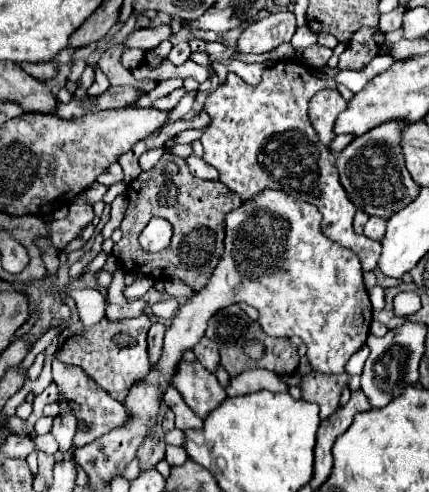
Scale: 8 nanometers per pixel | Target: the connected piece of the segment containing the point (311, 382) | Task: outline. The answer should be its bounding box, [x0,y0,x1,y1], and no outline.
[302,373,348,419]

